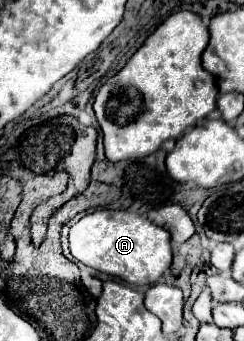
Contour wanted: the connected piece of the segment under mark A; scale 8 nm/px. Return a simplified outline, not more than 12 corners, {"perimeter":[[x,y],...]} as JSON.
{"perimeter":[[100,209],[70,229],[84,265],[152,285],[172,265],[164,227]]}

